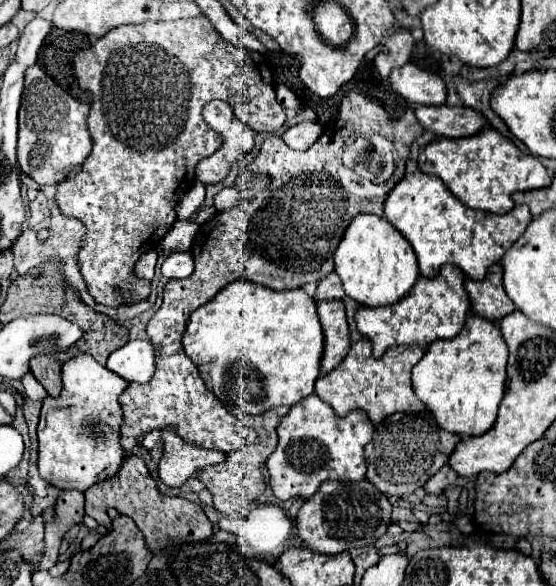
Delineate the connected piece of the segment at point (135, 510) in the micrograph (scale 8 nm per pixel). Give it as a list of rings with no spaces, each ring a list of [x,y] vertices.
[[[129,455],[123,461],[123,467],[115,477],[111,477],[99,485],[93,485],[85,491],[85,515],[93,517],[99,525],[103,525],[103,519],[107,517],[109,507],[115,507],[121,515],[127,515],[137,523],[139,531],[145,535],[147,547],[153,553],[173,547],[173,543],[181,545],[181,543],[207,541],[213,535],[211,523],[205,517],[203,509],[197,503],[191,503],[187,499],[161,495],[157,491],[155,479],[149,475],[145,463],[143,463],[143,459],[137,455]]]

